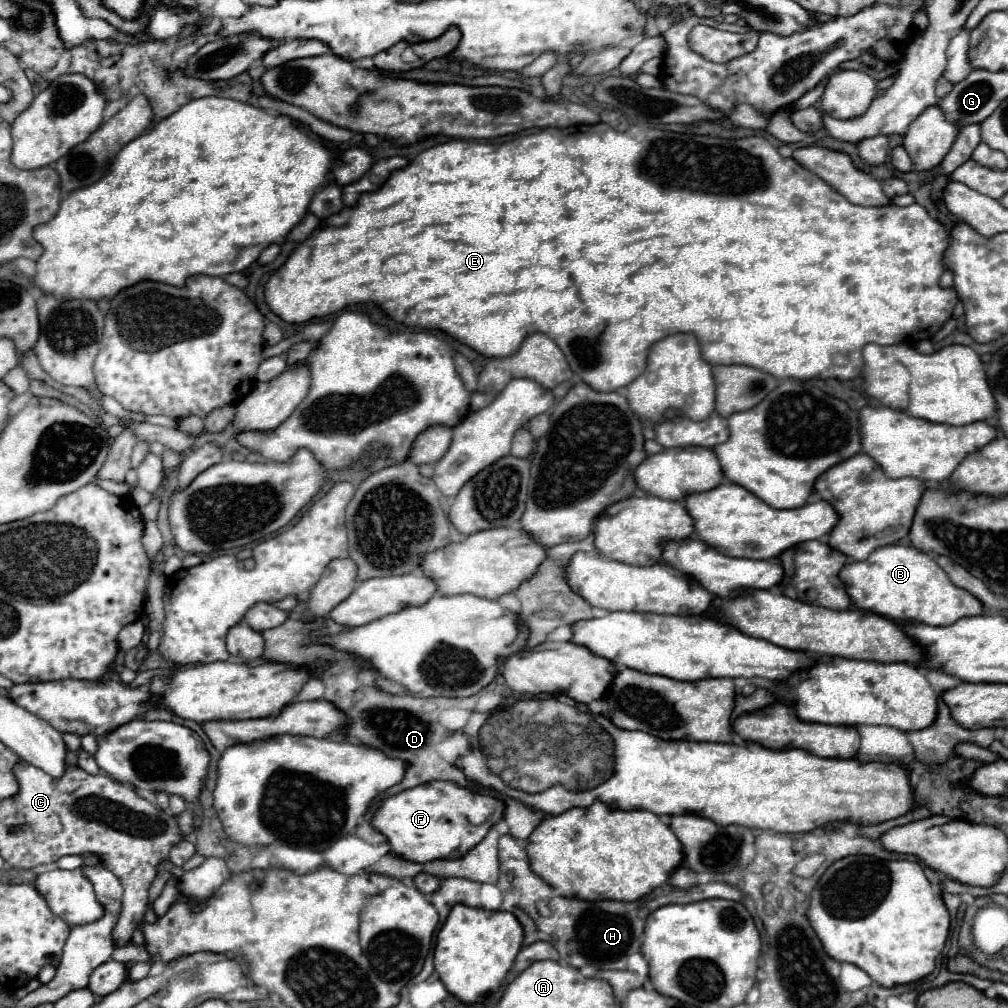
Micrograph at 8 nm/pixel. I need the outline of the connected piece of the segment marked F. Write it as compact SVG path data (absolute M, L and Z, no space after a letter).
M435 780L383 800L381 808L373 816L373 826L387 836L393 854L401 854L405 860L425 862L463 856L469 848L481 842L485 836L485 824L495 826L499 820L503 820L503 814L503 800L473 792L453 782Z

